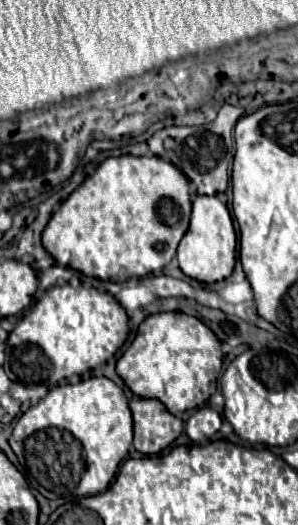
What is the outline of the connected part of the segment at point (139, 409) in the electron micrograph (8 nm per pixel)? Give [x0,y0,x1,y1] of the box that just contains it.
[129,396,182,455]

